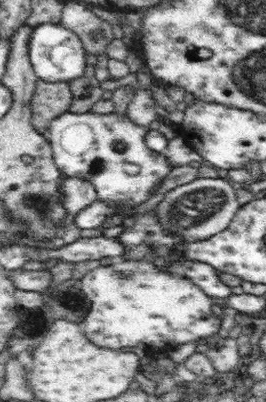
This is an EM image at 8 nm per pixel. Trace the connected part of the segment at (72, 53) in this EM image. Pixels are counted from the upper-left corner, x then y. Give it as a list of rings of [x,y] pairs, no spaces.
[[[42,24],[36,27],[29,40],[29,57],[38,79],[46,82],[69,82],[80,78],[86,68],[86,53],[78,35],[60,24]]]

